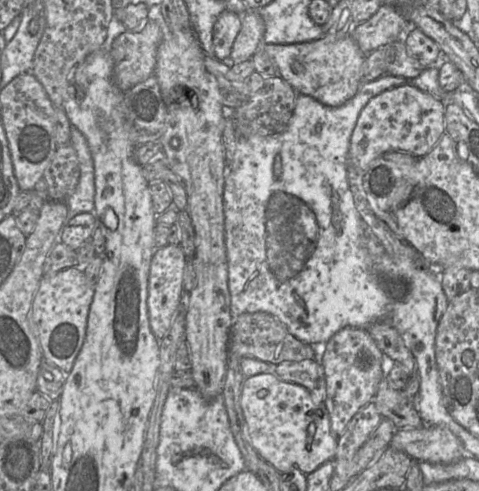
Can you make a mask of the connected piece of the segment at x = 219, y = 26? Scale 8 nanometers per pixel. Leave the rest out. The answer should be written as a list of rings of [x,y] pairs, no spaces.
[[[231,11],[222,12],[213,27],[214,57],[229,60],[233,43],[242,27],[242,15]]]

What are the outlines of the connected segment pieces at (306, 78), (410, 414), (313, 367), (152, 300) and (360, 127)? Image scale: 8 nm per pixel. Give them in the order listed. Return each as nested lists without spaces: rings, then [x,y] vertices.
[[[350,34],[337,40],[323,38],[295,44],[265,44],[261,48],[275,63],[278,74],[288,82],[298,94],[311,96],[329,107],[339,107],[358,92],[361,69],[365,57]]]
[[[387,375],[380,381],[373,401],[382,418],[390,419],[397,429],[424,426],[419,413],[415,410],[412,399],[407,398],[402,391],[390,387]]]
[[[316,360],[300,362],[282,362],[276,365],[275,373],[279,379],[306,388],[316,404],[326,399],[326,380],[324,368]]]
[[[168,244],[155,250],[149,270],[148,317],[152,332],[162,339],[171,327],[175,312],[182,307],[183,280],[187,258],[180,245]]]
[[[404,84],[376,95],[361,110],[352,133],[349,163],[365,173],[371,162],[387,151],[400,151],[416,158],[427,155],[445,133],[445,104],[429,93]]]

